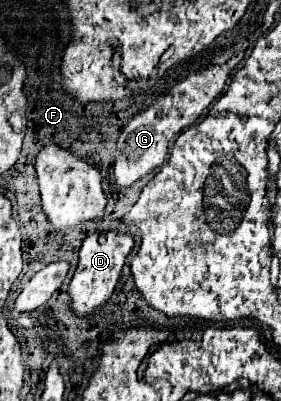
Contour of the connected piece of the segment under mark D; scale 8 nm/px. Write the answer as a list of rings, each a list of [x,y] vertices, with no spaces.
[[[109,230],[109,232],[91,232],[83,240],[83,246],[79,250],[79,264],[75,270],[75,276],[69,284],[69,296],[71,296],[71,308],[78,316],[85,318],[91,316],[91,312],[97,306],[103,306],[105,300],[109,300],[115,292],[115,286],[121,276],[121,268],[125,264],[125,258],[129,256],[133,248],[133,236],[129,232]]]

